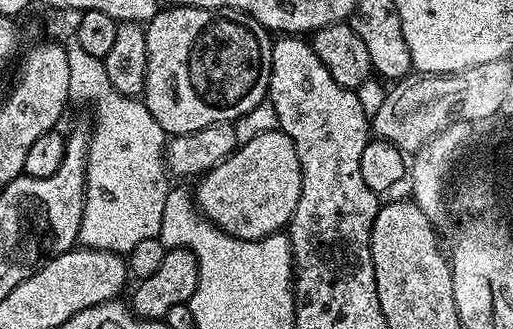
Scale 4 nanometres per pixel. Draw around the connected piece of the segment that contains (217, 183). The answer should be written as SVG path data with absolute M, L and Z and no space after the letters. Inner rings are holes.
M281 129L264 131L254 139L240 143L228 158L224 158L198 182L201 183L198 184L197 190L195 189L195 200L201 212L214 226L218 226L224 234L236 238L265 238L268 234L284 231L299 204L299 192L303 184L299 152L295 152L291 136L287 136Z

